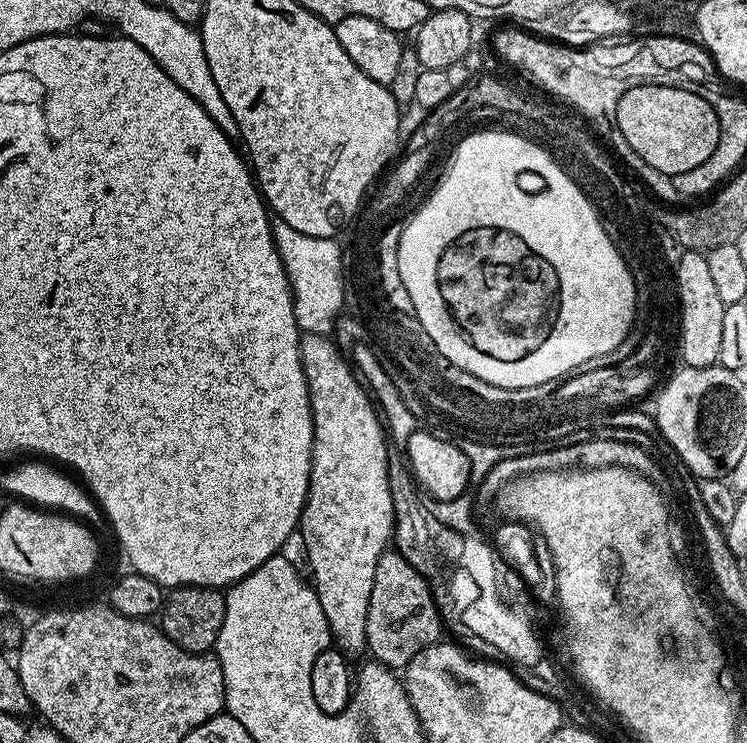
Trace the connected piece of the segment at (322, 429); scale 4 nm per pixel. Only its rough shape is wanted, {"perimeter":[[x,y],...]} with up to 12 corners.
{"perimeter":[[301,335],[314,438],[298,536],[345,654],[394,536],[385,425]]}

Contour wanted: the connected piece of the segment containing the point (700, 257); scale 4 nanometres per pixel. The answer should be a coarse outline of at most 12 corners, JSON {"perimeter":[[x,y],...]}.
{"perimeter":[[682,252],[687,366],[718,361],[722,314],[703,252]]}

